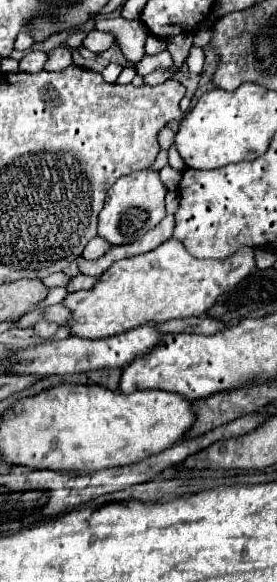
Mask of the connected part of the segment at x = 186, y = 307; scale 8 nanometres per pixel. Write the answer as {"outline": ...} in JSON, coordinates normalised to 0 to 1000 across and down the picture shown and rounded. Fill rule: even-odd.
{"outline":[[[614,409],[527,436],[498,436],[498,440],[412,450],[397,457],[397,464],[354,478],[339,495],[245,505],[231,512],[231,526],[260,540],[260,546],[253,546],[260,577],[354,584],[354,581],[440,574],[455,567],[498,564],[498,560],[534,557],[534,553],[606,553],[621,546],[729,543],[751,533],[751,526],[765,526],[765,519],[780,519],[780,512],[794,505],[809,505],[809,498],[838,498],[838,491],[852,491],[852,485],[881,481],[917,457],[924,454],[917,454],[917,430],[910,426],[859,430],[823,447],[722,447],[722,443],[686,440],[679,430],[643,412]]]}

